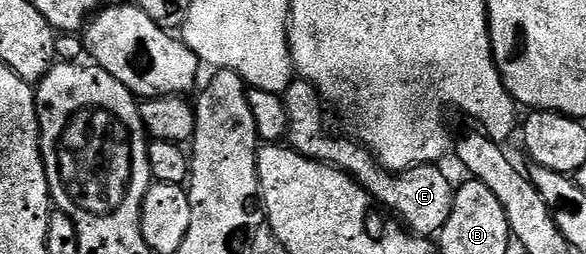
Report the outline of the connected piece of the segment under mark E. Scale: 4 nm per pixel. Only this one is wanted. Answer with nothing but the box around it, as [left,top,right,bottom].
[283,79,455,238]

